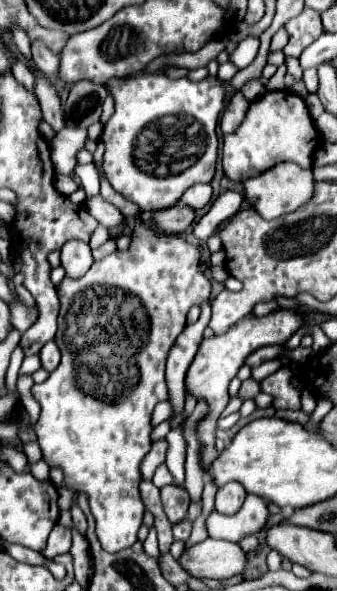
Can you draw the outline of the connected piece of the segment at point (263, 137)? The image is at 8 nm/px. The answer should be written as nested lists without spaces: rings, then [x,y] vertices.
[[[292,90],[266,92],[250,104],[242,126],[234,134],[224,136],[224,174],[234,182],[242,182],[244,178],[264,172],[270,166],[286,160],[296,162],[300,168],[312,168],[318,144],[320,136],[304,98]]]

